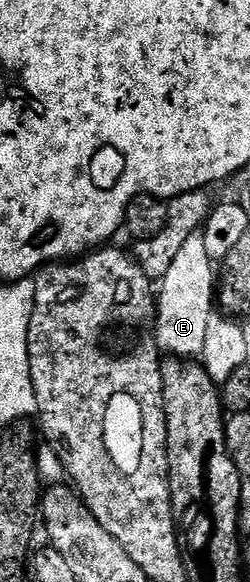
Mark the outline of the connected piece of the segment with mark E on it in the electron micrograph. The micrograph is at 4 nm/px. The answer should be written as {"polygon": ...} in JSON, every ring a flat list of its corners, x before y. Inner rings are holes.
{"polygon":[[203,232,190,235,186,244,174,255,170,271,158,285,158,300,154,305,156,341,154,345,161,354,176,359,196,359,204,352,206,322,214,316,214,263,206,255]]}

